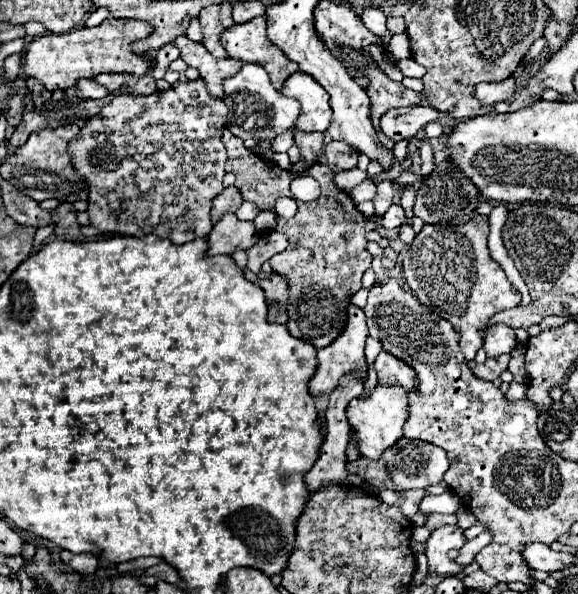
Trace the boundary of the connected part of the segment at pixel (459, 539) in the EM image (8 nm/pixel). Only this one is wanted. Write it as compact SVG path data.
M446 525L432 533L432 537L426 543L426 557L428 557L428 575L456 575L462 571L462 565L450 561L448 551L460 549L466 543L464 531L458 525Z

